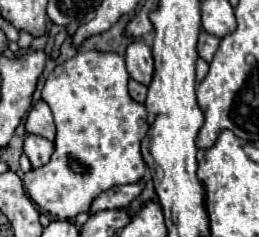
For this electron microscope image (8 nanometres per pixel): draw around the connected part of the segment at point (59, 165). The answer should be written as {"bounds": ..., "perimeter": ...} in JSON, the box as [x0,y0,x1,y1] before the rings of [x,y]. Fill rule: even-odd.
{"bounds":[23,51,147,219],"perimeter":[[[79,51],[47,77],[41,95],[55,117],[55,151],[47,165],[31,169],[23,177],[25,191],[41,211],[57,219],[73,219],[77,213],[87,211],[99,193],[143,179],[147,165],[143,163],[139,143],[147,133],[147,111],[131,99],[127,81],[125,59],[103,51]],[[69,157],[83,161],[89,173],[73,173],[67,165]]]}

